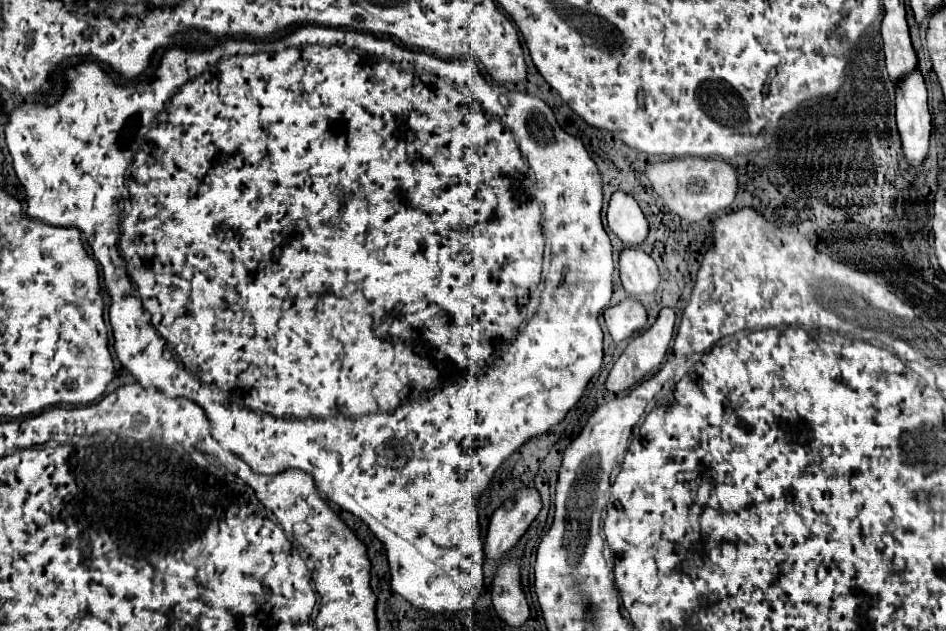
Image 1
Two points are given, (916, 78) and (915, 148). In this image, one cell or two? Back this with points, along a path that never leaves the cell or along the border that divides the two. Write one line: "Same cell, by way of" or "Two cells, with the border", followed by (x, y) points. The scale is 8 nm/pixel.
Same cell, by way of (917, 113)

